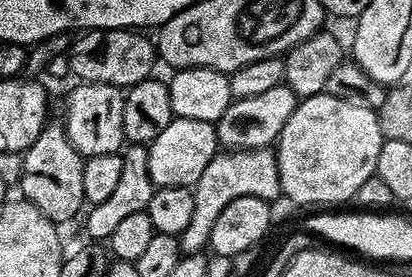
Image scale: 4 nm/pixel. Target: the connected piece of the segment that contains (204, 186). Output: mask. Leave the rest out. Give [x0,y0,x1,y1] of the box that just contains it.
[180,150,282,253]

